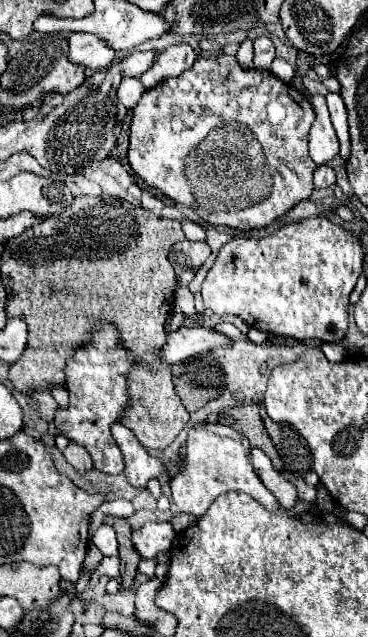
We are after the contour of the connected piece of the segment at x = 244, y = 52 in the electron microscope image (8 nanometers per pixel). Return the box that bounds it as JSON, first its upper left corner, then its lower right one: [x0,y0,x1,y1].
[237,38,253,68]

